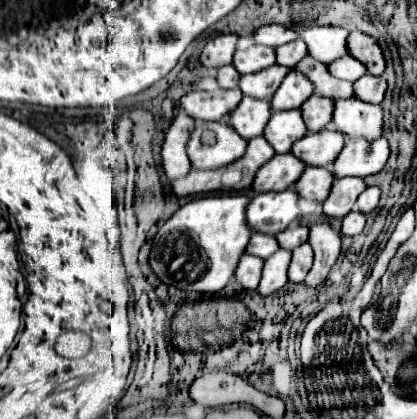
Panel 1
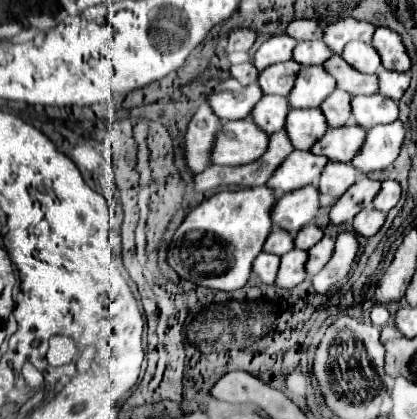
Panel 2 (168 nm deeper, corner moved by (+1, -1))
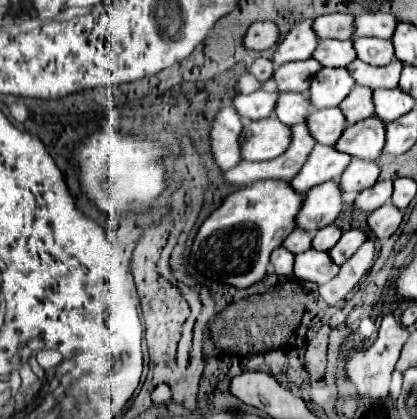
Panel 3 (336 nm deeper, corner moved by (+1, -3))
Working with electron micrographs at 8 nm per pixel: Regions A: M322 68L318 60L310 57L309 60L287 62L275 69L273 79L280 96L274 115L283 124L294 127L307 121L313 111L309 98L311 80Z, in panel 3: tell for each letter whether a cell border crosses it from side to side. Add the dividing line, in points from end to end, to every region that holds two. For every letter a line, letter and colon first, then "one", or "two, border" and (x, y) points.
A: two, border (280, 93), (286, 91), (308, 93)

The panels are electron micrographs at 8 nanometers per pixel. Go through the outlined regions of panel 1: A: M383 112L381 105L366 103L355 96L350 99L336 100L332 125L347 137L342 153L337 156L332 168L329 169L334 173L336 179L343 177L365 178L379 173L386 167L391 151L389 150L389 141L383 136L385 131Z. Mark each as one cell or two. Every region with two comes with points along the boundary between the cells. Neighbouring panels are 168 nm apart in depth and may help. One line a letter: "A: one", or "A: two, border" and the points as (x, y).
A: two, border (382, 136), (374, 139), (364, 136), (347, 138)

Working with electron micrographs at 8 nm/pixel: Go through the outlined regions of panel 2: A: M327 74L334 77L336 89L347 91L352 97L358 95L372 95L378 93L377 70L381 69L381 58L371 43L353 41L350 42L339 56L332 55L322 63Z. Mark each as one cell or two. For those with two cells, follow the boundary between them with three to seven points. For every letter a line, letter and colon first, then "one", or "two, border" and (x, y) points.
A: two, border (340, 57), (362, 73), (376, 73)

